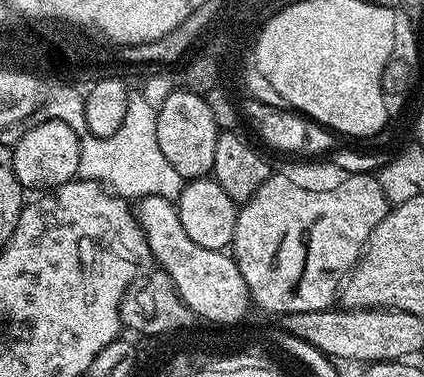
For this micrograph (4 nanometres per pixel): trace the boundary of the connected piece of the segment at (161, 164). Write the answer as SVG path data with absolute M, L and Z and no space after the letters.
M149 117L149 125L141 125L135 141L129 145L79 145L81 161L78 178L92 179L94 183L106 185L114 194L122 195L128 201L138 201L144 195L156 195L175 201L183 192L185 180L173 165L169 165L161 145L157 145L157 125L151 125L155 117Z

